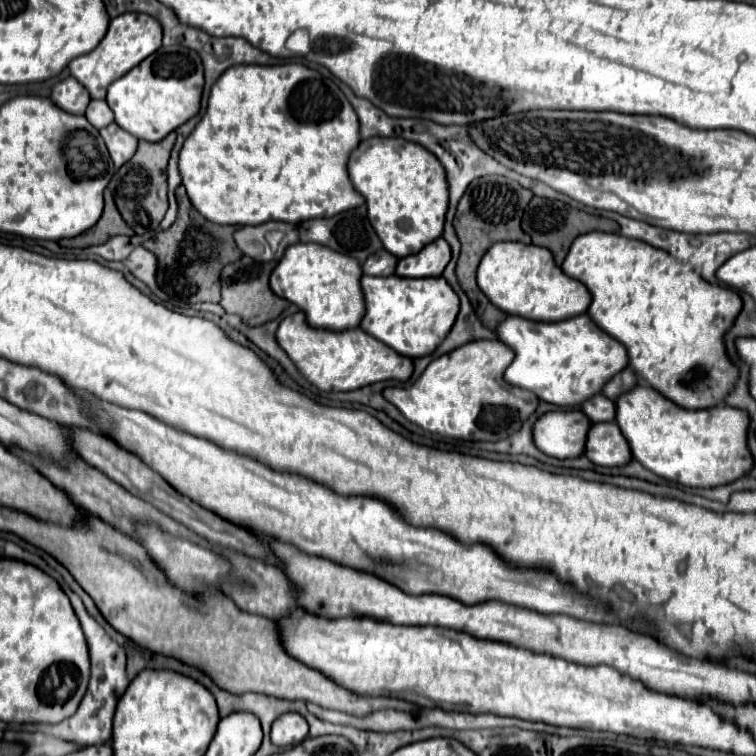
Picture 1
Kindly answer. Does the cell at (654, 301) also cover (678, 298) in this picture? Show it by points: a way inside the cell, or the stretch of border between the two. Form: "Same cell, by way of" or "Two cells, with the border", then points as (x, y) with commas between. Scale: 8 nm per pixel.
Same cell, by way of (666, 296)

